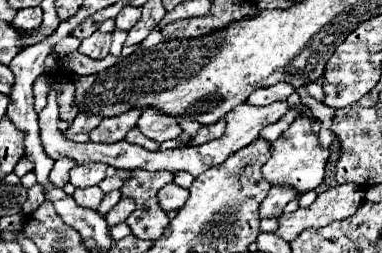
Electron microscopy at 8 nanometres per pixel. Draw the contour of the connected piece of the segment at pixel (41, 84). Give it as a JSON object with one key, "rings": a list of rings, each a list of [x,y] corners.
{"rings":[[[40,75],[34,83],[34,109],[42,111],[46,107],[46,95],[48,95],[48,77]]]}

